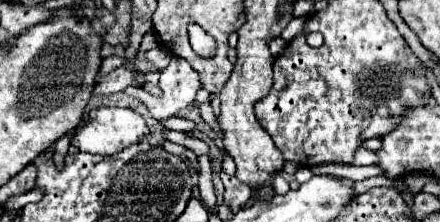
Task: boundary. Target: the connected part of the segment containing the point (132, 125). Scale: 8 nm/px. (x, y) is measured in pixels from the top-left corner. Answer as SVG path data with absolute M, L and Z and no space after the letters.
M100 107L100 109L90 111L88 121L82 123L80 127L76 127L74 137L72 137L72 145L78 147L80 151L86 151L86 153L114 155L114 153L122 151L124 147L138 143L146 135L148 135L148 125L144 123L144 119L136 111L120 109L120 107Z

